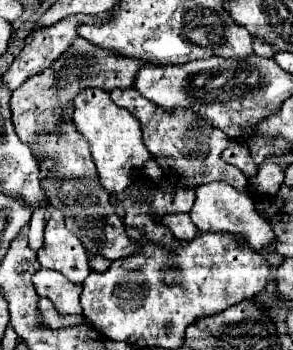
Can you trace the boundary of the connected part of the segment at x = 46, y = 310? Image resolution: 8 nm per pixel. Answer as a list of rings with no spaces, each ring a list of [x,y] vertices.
[[[47,298],[39,300],[39,312],[41,312],[41,324],[47,328],[69,328],[69,326],[79,326],[79,324],[87,324],[87,318],[83,314],[77,316],[65,316],[55,310],[53,302]]]

